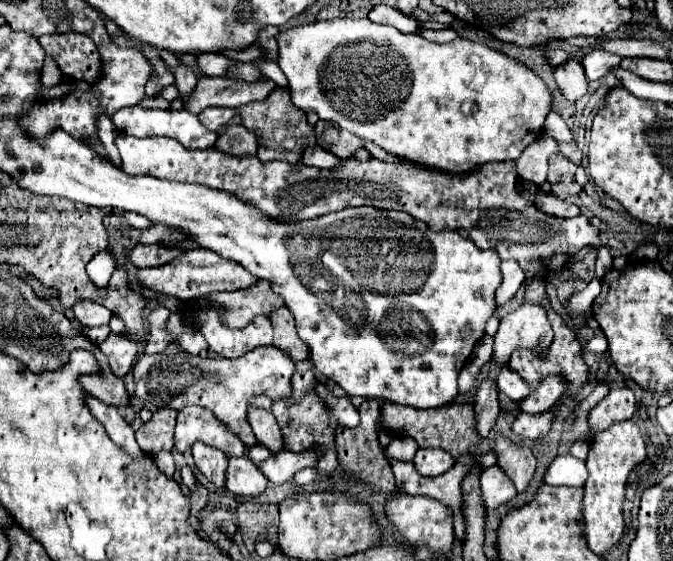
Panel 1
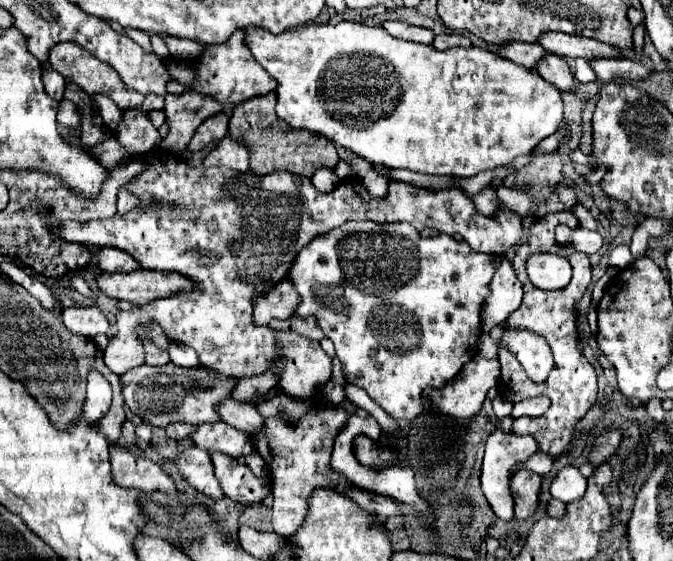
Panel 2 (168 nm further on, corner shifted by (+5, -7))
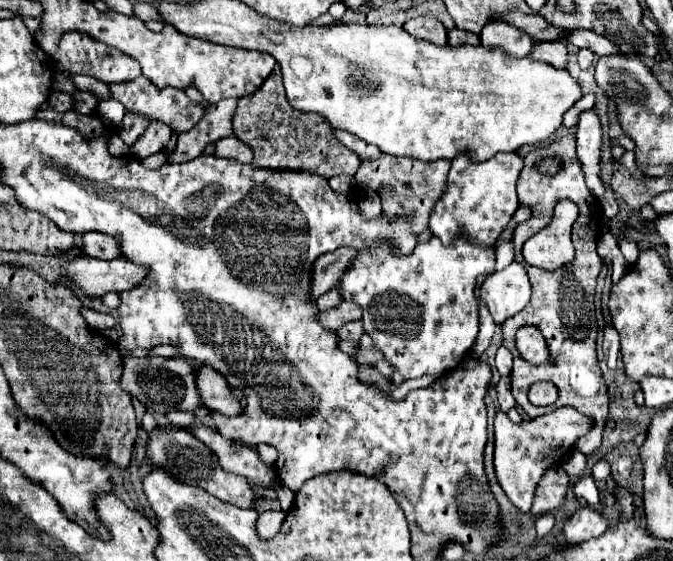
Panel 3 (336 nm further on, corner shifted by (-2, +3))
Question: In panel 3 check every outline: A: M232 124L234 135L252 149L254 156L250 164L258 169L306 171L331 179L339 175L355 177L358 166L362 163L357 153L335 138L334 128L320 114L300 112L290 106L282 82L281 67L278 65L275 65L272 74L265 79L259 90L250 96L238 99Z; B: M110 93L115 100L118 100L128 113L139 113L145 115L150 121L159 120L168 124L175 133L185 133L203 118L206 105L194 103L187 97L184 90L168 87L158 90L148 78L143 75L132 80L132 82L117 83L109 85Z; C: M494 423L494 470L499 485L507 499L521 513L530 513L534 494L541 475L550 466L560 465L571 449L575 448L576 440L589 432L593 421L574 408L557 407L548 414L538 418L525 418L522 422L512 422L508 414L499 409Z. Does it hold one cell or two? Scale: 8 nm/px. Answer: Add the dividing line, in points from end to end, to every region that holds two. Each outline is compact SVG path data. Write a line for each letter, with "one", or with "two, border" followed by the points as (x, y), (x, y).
A: one
B: one
C: one

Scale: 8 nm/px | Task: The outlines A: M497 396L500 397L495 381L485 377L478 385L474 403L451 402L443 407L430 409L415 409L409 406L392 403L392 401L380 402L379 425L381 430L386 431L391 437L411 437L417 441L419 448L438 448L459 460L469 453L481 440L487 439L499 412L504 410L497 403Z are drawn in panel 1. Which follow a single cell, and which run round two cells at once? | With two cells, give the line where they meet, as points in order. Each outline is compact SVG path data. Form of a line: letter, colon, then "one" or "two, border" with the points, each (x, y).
A: two, border (474, 403), (476, 431), (480, 440)

